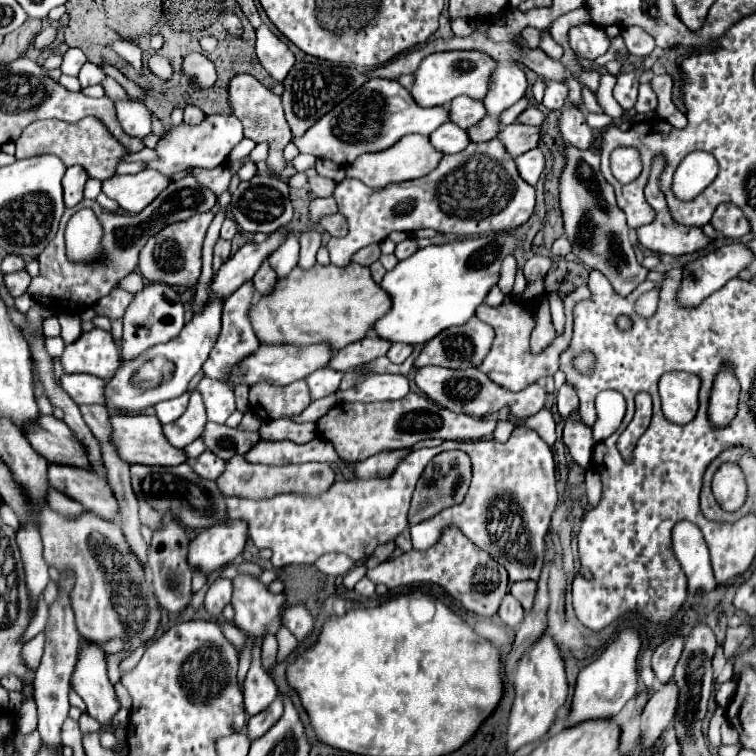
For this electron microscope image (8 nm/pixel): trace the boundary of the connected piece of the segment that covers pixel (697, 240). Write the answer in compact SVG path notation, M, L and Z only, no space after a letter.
M658 159L652 167L652 179L648 183L648 187L645 187L644 194L648 205L654 209L654 221L650 225L642 225L636 229L636 237L638 237L638 243L648 249L648 251L656 251L656 253L668 253L668 255L686 255L686 253L694 253L694 251L700 251L702 247L706 247L712 239L708 239L702 229L698 227L684 227L684 225L678 225L670 213L668 213L668 207L666 207L666 199L658 187L658 181L656 177L662 173L664 165L662 165L662 159Z

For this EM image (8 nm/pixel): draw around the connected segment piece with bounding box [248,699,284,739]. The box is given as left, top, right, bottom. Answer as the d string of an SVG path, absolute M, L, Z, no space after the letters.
M276 699L266 711L250 717L250 721L248 721L248 737L256 739L256 737L264 735L280 719L282 711L284 711L284 703L282 703L282 699Z

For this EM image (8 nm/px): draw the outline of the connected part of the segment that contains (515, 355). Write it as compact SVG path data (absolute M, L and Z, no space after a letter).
M578 287L574 293L570 293L564 299L564 313L566 313L566 323L564 323L564 333L556 335L554 341L540 353L532 353L530 349L530 335L532 329L536 327L536 311L524 303L524 301L510 301L510 303L502 303L498 307L488 307L486 303L482 303L476 311L476 317L482 319L484 323L492 325L496 331L494 343L486 355L486 359L482 361L480 369L498 385L510 389L510 391L522 391L532 383L538 383L544 377L550 377L558 371L558 357L560 353L568 347L570 337L572 337L572 309L578 301L590 297L590 289L588 287Z

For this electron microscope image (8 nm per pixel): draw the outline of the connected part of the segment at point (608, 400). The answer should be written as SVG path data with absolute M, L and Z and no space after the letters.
M614 389L602 391L596 397L596 413L598 413L598 419L592 425L592 435L594 435L594 441L604 441L620 427L620 423L624 419L626 401L624 401L622 393L618 393Z

